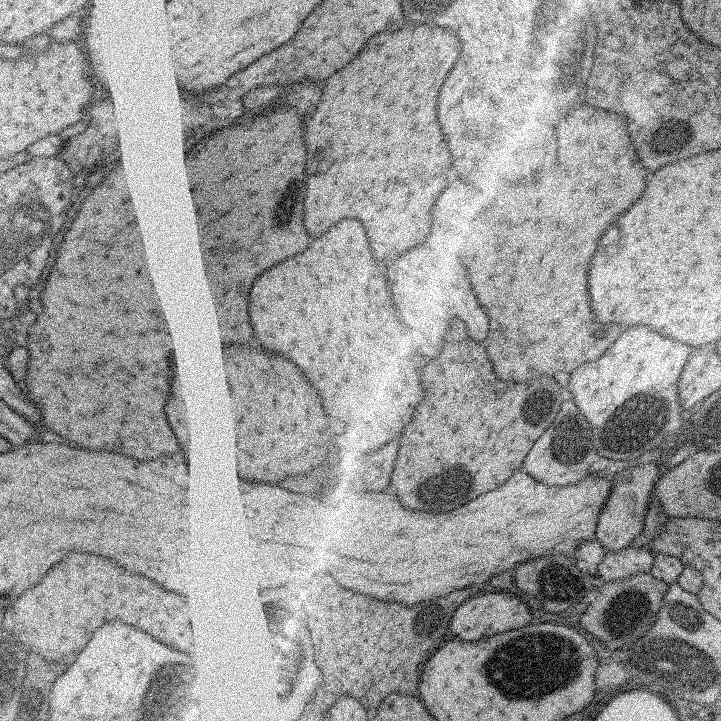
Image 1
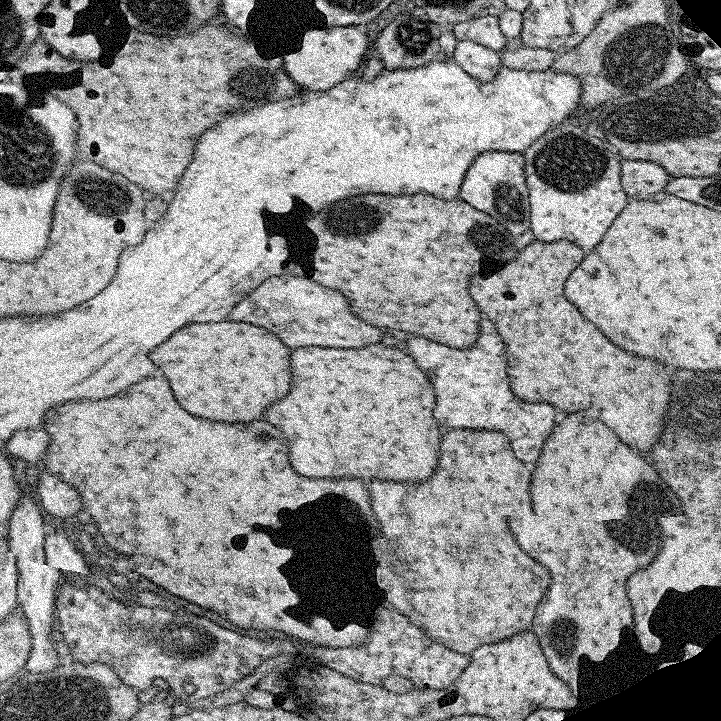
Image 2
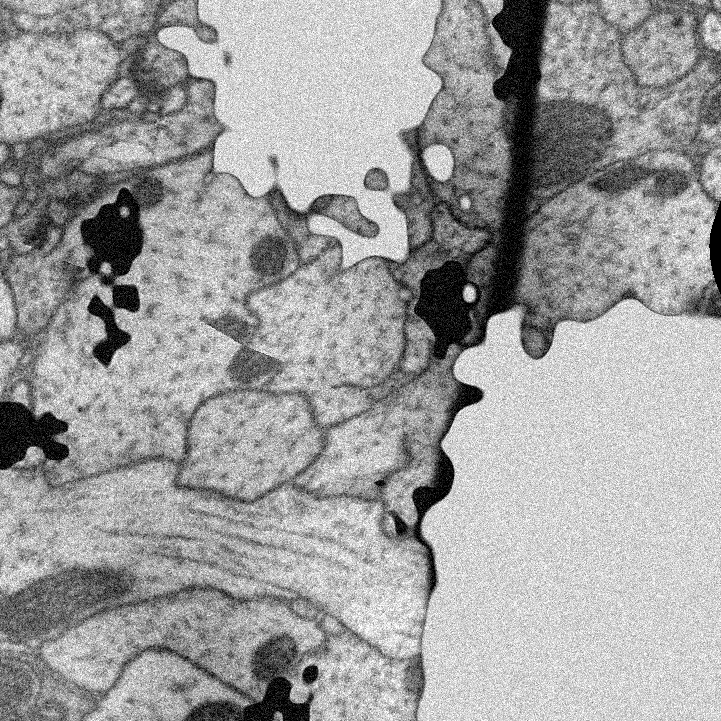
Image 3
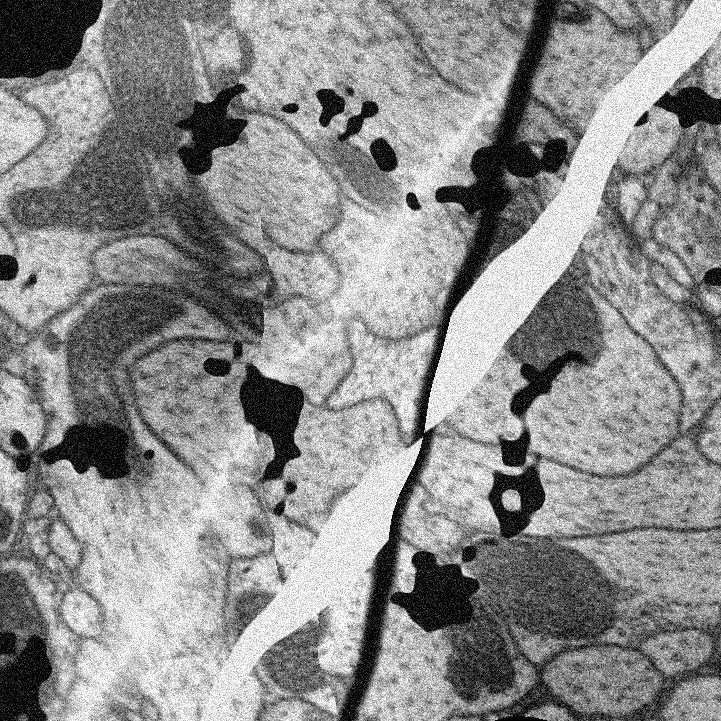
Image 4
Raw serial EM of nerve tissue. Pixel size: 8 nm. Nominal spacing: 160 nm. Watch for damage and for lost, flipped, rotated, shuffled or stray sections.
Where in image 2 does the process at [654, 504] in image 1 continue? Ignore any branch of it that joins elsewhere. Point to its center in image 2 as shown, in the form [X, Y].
[538, 59]

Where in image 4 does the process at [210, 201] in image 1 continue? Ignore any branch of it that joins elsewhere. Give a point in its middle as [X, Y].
[319, 57]

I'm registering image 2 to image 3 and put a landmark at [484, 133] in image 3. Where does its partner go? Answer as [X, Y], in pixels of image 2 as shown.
[605, 504]

